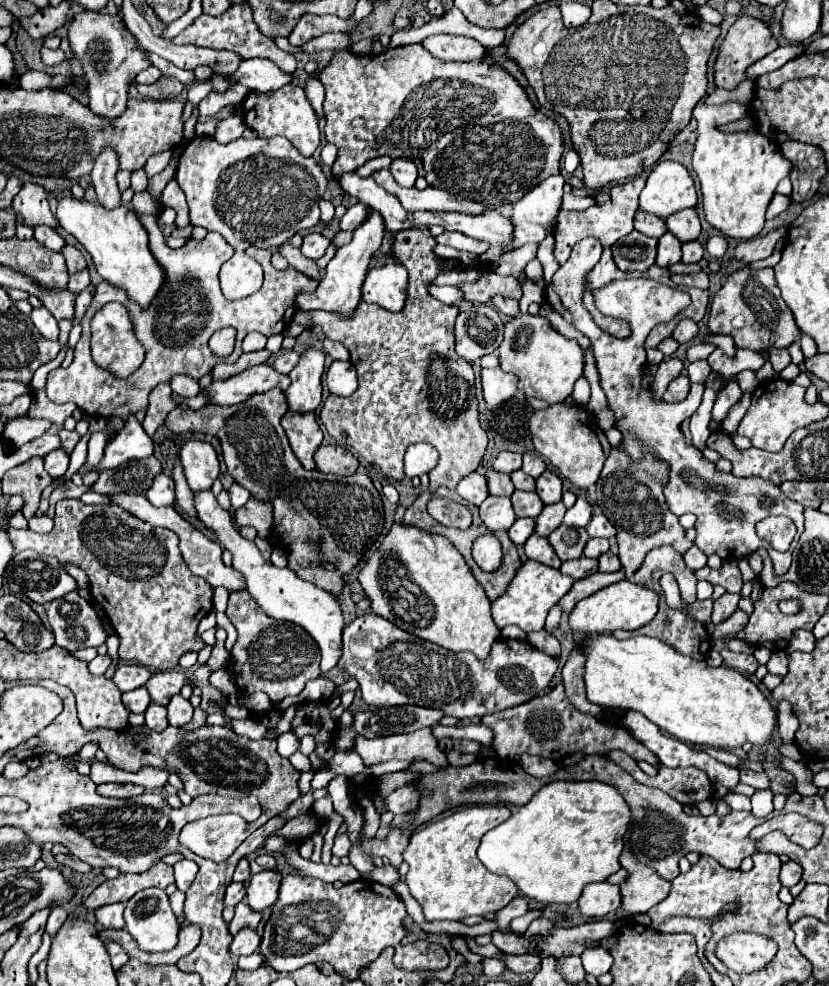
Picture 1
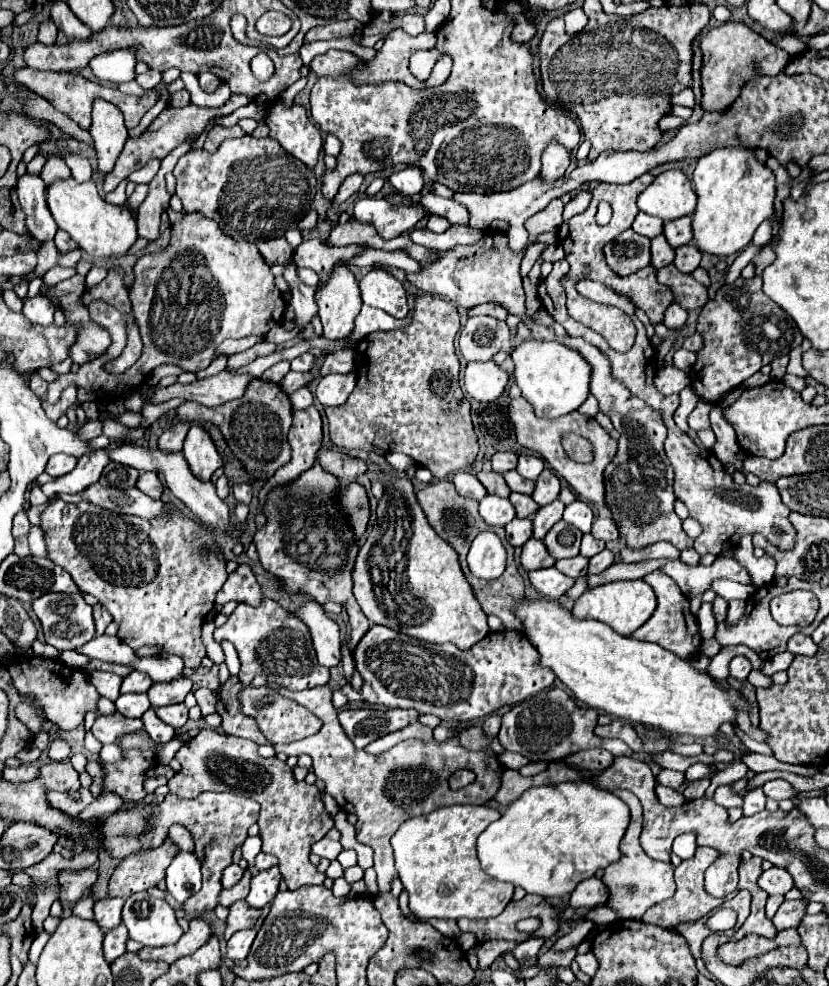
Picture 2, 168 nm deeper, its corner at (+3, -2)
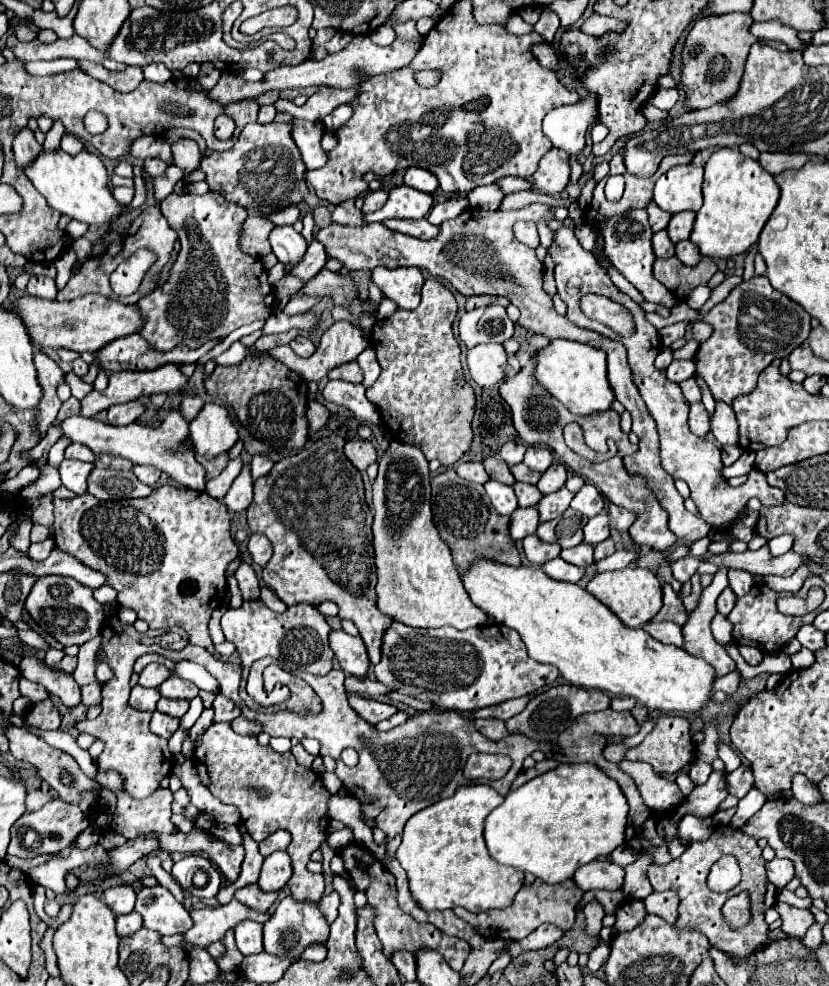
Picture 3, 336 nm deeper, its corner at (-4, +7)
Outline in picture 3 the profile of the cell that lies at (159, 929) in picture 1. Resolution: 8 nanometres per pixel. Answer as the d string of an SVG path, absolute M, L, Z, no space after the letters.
M161 885L143 887L137 893L135 911L145 919L145 927L161 935L185 933L193 923L189 911Z

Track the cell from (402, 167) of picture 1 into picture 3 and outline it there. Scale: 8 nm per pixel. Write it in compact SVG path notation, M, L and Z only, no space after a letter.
M409 167L405 171L405 177L403 177L403 183L413 187L413 189L419 189L419 191L425 191L425 193L433 193L437 187L439 187L439 181L433 173L421 169L421 167Z

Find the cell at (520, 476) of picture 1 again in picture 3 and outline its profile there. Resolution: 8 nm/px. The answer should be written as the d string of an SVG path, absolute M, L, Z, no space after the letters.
M517 463L511 467L511 473L515 475L517 481L521 483L529 483L529 485L537 485L537 481L541 479L541 473L535 473L531 469L527 469L523 463Z

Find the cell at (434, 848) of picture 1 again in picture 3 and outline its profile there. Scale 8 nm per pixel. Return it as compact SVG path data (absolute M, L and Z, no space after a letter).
M469 785L457 789L449 799L441 799L421 809L403 829L397 861L409 875L409 891L423 911L465 907L471 913L509 907L523 887L523 873L493 863L483 841L485 817L503 803L503 797L489 785Z

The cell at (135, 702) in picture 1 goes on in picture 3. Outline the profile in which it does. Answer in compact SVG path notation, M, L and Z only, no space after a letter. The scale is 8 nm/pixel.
M135 685L131 689L129 705L135 707L135 709L139 709L139 711L153 711L159 699L161 699L161 695L159 695L157 689L145 689L145 687Z

